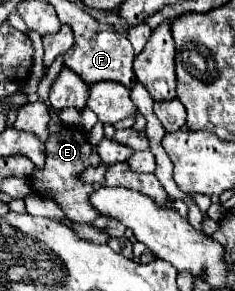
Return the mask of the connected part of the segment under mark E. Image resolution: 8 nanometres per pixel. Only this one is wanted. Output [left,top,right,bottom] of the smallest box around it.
[30,107,102,223]

